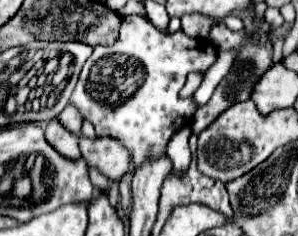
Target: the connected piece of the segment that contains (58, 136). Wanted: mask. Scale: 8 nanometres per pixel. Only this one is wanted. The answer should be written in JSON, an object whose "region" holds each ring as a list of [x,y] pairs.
{"region":[[[51,119],[49,125],[45,127],[45,137],[47,141],[59,149],[59,153],[63,153],[65,157],[79,157],[79,135],[73,135],[71,131],[67,131],[59,119]]]}

